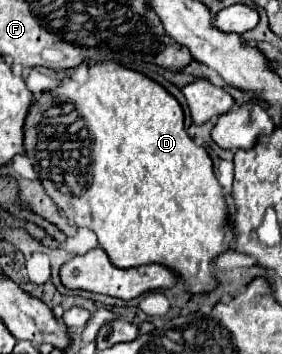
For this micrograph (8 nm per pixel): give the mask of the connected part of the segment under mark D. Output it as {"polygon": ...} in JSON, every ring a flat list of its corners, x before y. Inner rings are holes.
{"polygon":[[99,63,89,67,89,79,85,83,79,83,75,79,63,79,55,89,43,91,41,97,35,97,31,103,31,109,25,117,23,125,23,143,25,153,31,159,35,173,39,175,47,195,55,201,55,205,65,213,69,221,73,221,77,227,87,227,97,233,99,245,107,251,111,263,121,269,149,265,149,263,161,263,171,267,187,285,191,293,205,293,215,287,215,279,211,273,211,259,225,251,229,245,225,243,225,225,227,225,227,199,221,191,221,185,217,183,217,177,213,173,213,161,209,153,203,147,197,147,193,139,185,131,185,115,179,105,179,101,157,81,149,79,147,75,141,75,133,69,127,69,119,63]]}

